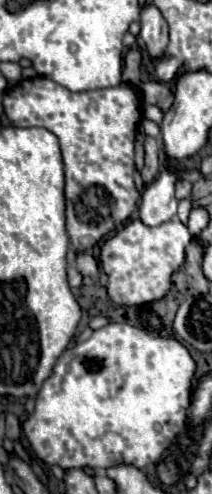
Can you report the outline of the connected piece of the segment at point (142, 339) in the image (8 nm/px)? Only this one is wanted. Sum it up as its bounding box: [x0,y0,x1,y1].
[24,324,196,470]

